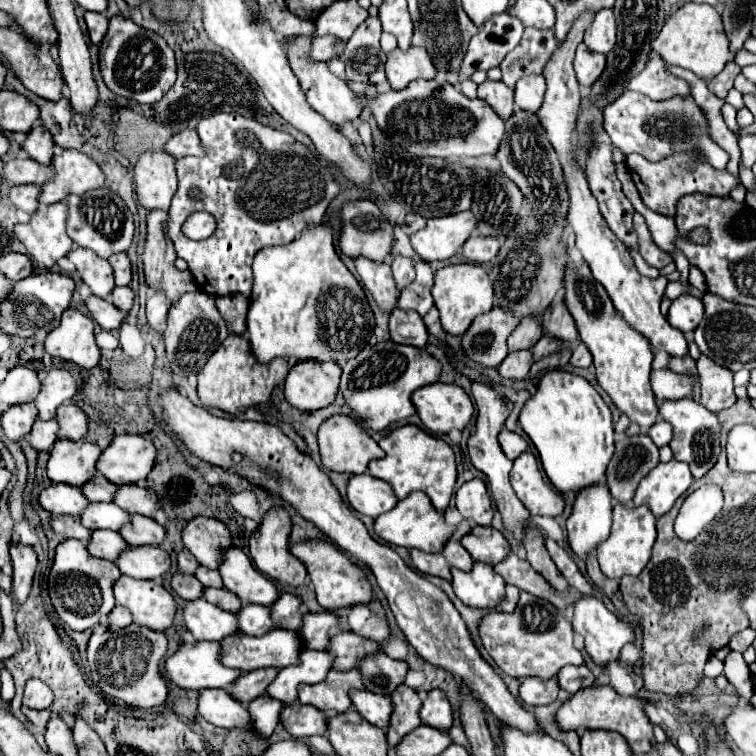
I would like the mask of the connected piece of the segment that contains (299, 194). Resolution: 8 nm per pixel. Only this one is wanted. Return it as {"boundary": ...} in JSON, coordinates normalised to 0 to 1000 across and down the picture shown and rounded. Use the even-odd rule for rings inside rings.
{"boundary":[[[274,148],[274,156],[263,159],[261,164],[261,177],[266,183],[266,190],[271,196],[271,206],[261,209],[261,206],[247,206],[247,209],[239,209],[234,212],[234,233],[237,233],[237,251],[231,254],[229,259],[229,267],[226,267],[226,275],[224,275],[224,291],[221,291],[221,312],[226,315],[226,320],[231,323],[231,333],[237,341],[242,341],[258,368],[258,376],[266,386],[276,389],[276,392],[306,392],[306,389],[321,389],[321,392],[332,392],[332,373],[335,373],[335,365],[332,365],[332,347],[335,347],[335,339],[348,328],[348,325],[364,325],[364,323],[380,323],[380,320],[388,320],[390,315],[398,312],[398,307],[409,299],[422,299],[425,296],[425,288],[435,272],[435,267],[448,257],[448,243],[440,238],[440,230],[438,230],[438,222],[433,220],[433,214],[427,214],[422,206],[417,206],[406,193],[396,190],[393,185],[388,185],[388,180],[382,180],[380,175],[369,175],[364,169],[356,169],[356,167],[348,167],[343,164],[340,159],[332,159],[332,156],[321,156],[321,153],[313,153],[313,151],[306,148]],[[255,251],[263,254],[263,262],[258,265],[255,262]],[[261,278],[271,278],[276,283],[284,286],[287,291],[287,304],[282,307],[282,312],[276,312],[274,317],[266,317],[266,320],[258,320],[258,317],[250,317],[242,307],[239,307],[239,299],[245,294],[245,288]]]}

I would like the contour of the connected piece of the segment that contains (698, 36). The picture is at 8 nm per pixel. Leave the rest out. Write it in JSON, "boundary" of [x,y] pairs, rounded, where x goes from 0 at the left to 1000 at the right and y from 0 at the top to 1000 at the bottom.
{"boundary":[[[917,3],[903,5],[896,16],[882,21],[874,42],[861,56],[861,66],[872,71],[882,85],[909,90],[930,106],[946,103],[956,93],[956,87],[964,79],[970,79],[951,16],[938,5],[917,5]]]}

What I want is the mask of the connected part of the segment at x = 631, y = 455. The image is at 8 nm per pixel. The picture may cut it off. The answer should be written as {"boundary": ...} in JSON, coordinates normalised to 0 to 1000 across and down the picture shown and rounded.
{"boundary":[[[853,574],[813,585],[813,601],[803,616],[803,646],[811,664],[832,667],[840,646],[872,614],[872,593]]]}

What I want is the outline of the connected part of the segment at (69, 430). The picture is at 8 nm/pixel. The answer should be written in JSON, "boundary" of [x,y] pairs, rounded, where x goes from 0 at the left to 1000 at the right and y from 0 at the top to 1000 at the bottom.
{"boundary":[[[89,532],[89,534],[78,537],[75,558],[78,558],[78,571],[75,571],[78,579],[107,582],[115,574],[115,550],[97,532]]]}

